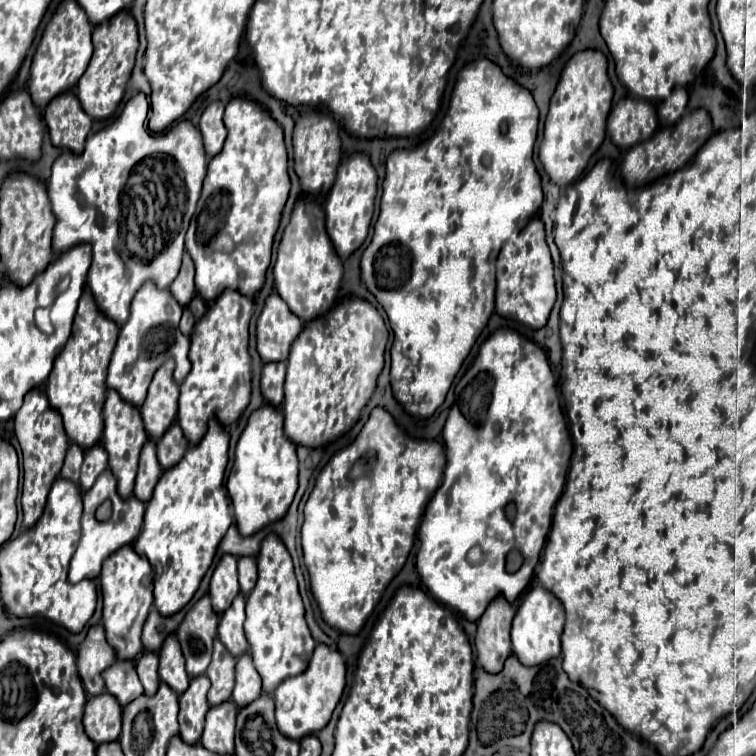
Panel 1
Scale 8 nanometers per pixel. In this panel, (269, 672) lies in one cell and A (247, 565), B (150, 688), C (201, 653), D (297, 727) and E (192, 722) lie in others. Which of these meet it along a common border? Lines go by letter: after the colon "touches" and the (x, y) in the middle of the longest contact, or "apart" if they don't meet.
A: touches (256, 578)
B: apart
C: apart
D: touches (299, 674)
E: apart

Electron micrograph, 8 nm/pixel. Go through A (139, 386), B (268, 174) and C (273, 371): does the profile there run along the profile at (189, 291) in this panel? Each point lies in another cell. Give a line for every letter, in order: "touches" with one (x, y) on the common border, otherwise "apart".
A: touches (175, 298)
B: touches (194, 270)
C: apart

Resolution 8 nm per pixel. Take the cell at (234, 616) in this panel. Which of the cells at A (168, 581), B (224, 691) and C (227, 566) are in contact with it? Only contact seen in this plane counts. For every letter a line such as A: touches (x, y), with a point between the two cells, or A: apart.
A: apart
B: touches (226, 649)
C: touches (231, 603)

